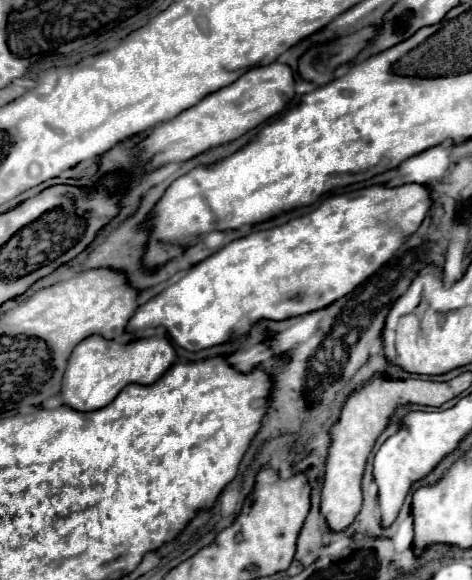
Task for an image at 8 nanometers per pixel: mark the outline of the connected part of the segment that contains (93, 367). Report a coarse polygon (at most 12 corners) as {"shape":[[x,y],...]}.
{"shape":[[90,336],[70,354],[60,398],[80,412],[172,366],[168,338]]}

